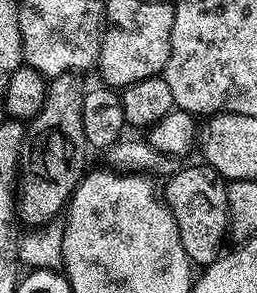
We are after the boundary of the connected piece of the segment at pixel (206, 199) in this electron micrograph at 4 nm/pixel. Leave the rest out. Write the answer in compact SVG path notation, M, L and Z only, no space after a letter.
M205 162L184 166L174 176L165 181L164 199L170 212L177 218L180 238L188 254L191 265L205 266L211 264L223 251L222 239L227 239L230 231L228 214L227 180L219 176L215 168Z

